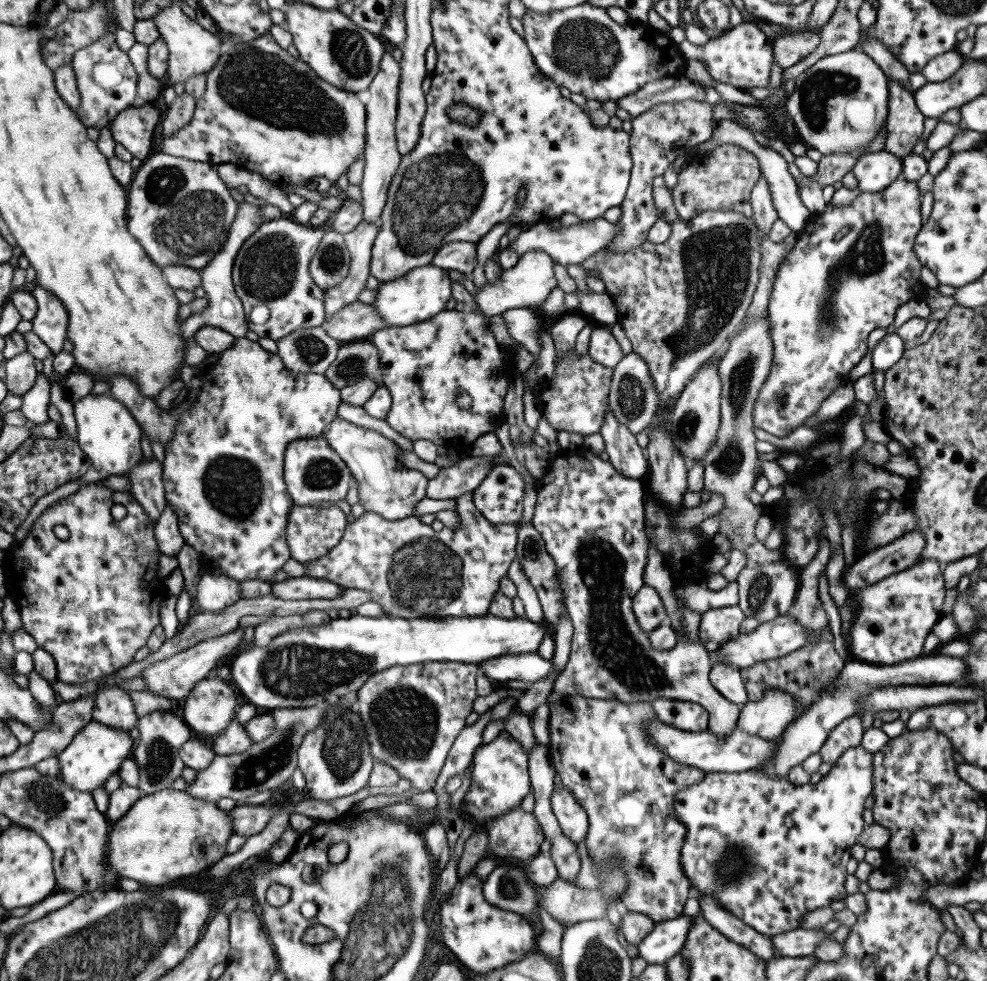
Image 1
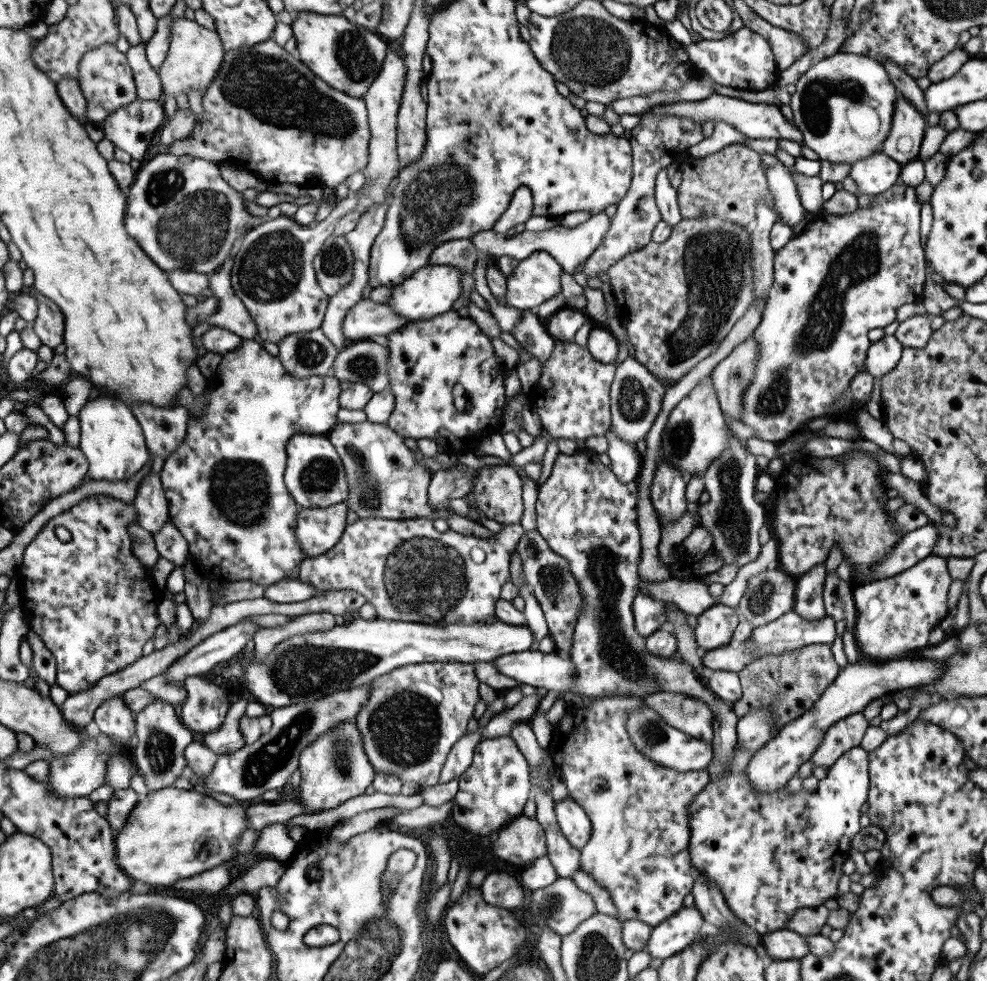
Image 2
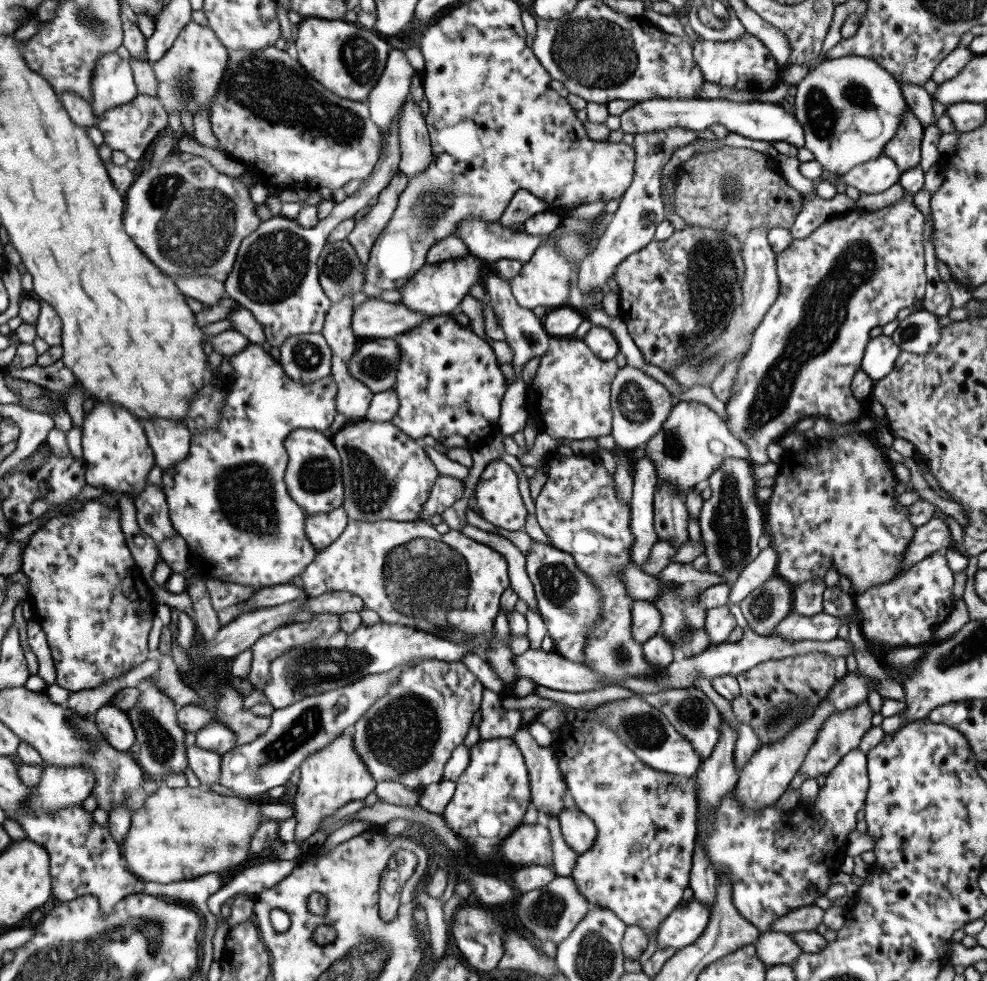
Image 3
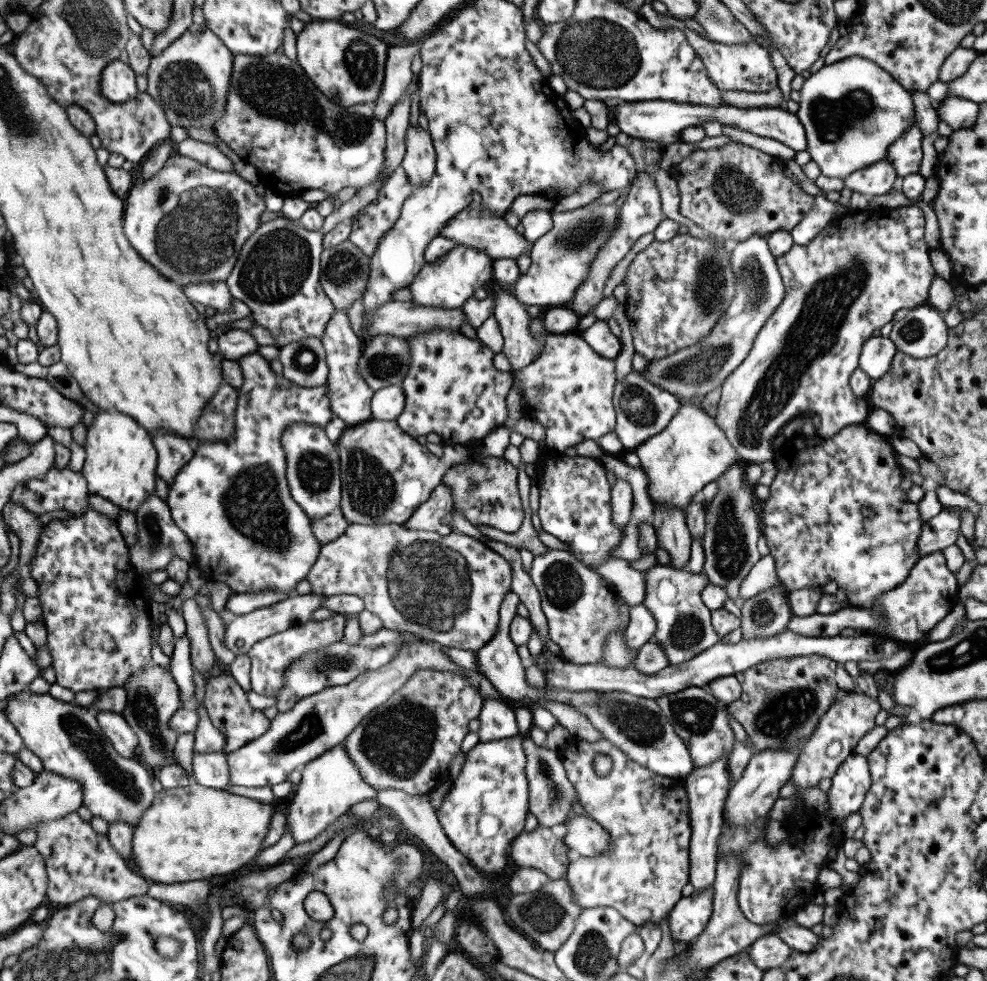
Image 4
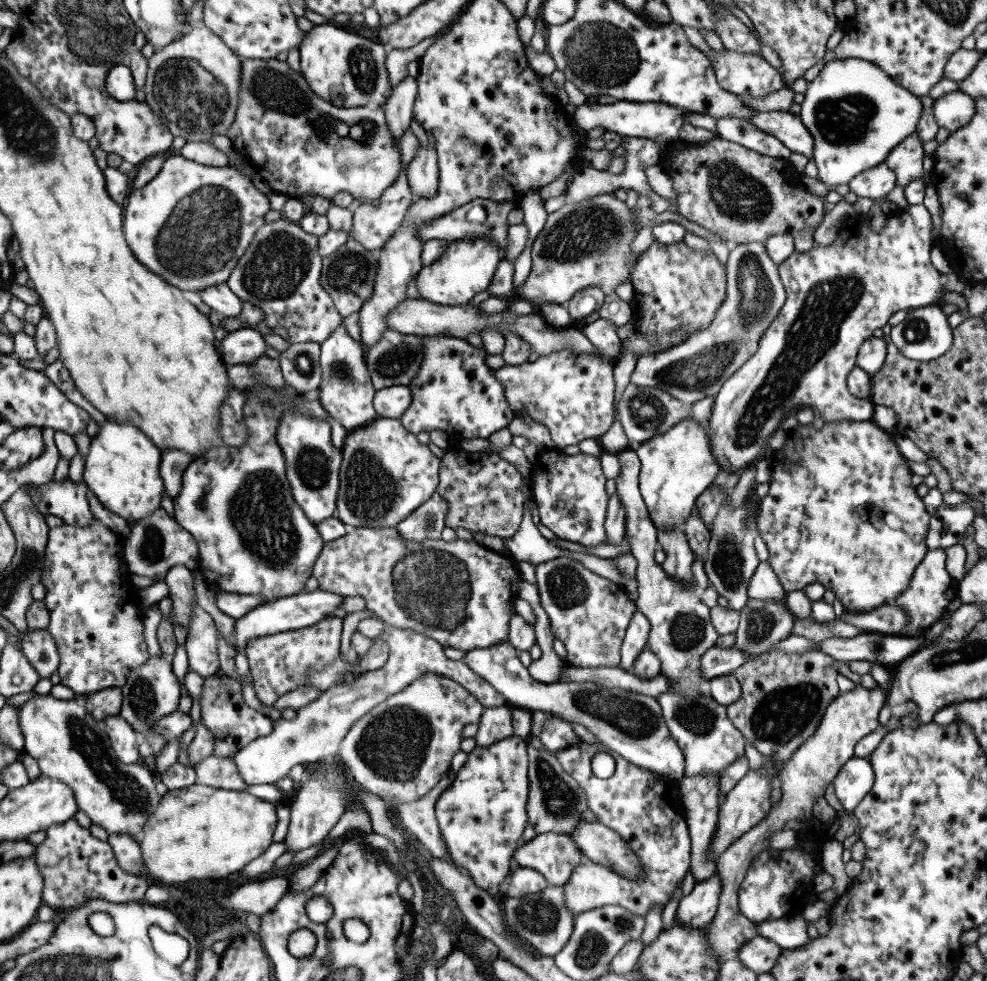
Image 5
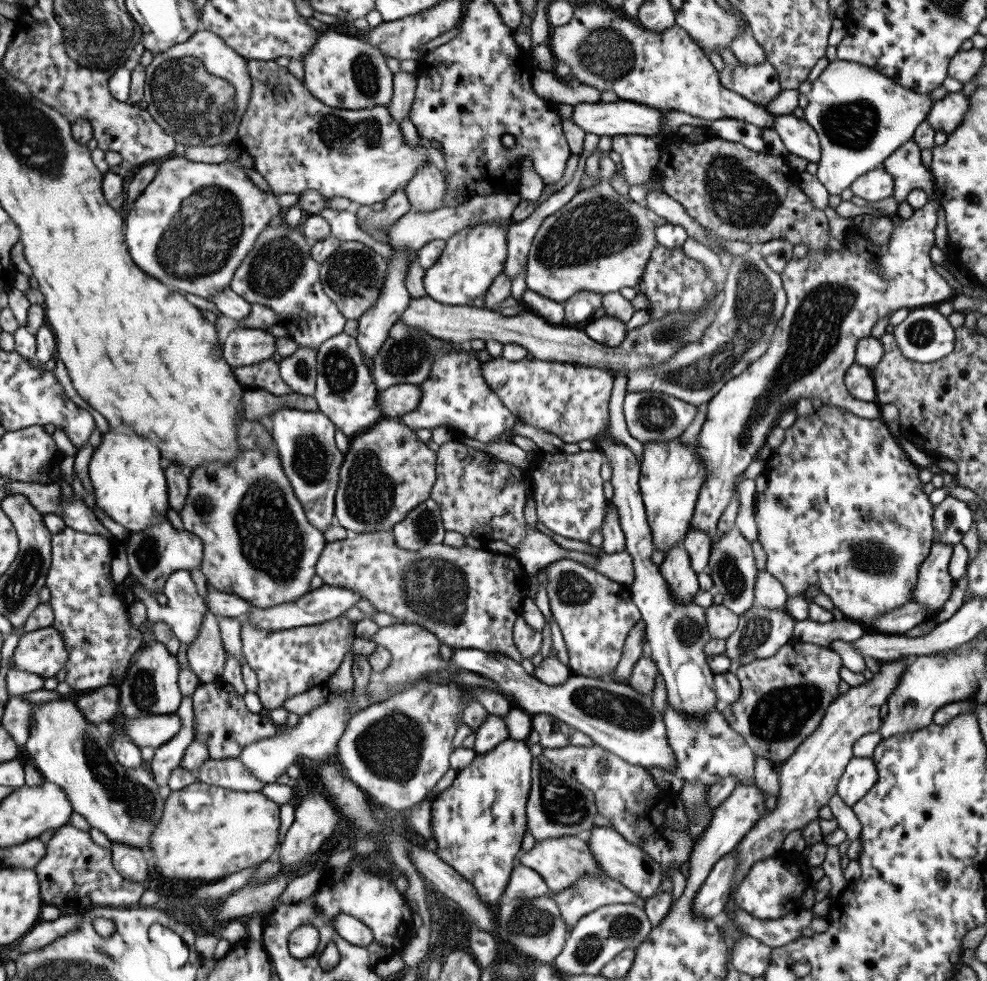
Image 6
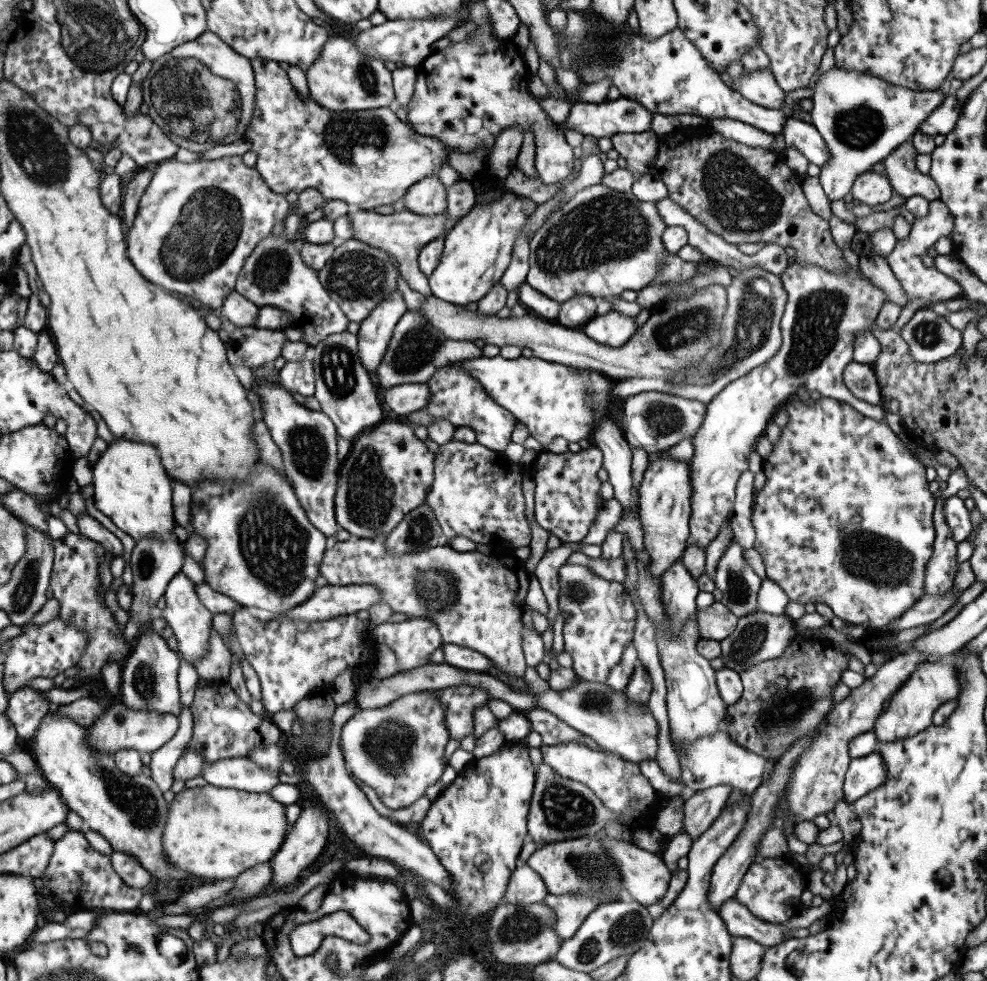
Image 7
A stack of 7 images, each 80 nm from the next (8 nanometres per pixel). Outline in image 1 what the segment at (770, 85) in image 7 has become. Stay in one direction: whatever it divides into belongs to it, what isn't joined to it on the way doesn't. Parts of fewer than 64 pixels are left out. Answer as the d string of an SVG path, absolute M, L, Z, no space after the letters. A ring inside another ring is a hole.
M743 22L739 26L727 28L718 37L710 38L697 46L687 42L687 39L677 44L683 60L698 60L702 62L709 76L736 88L765 88L769 82L772 57L772 43L768 36L758 29L754 23Z

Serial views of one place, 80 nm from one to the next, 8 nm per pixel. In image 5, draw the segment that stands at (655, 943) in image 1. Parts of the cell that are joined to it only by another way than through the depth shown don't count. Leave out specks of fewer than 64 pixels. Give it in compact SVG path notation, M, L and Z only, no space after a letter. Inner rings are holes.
M715 871L713 876L694 885L689 894L680 898L675 919L690 929L702 929L713 920L719 895L719 876Z

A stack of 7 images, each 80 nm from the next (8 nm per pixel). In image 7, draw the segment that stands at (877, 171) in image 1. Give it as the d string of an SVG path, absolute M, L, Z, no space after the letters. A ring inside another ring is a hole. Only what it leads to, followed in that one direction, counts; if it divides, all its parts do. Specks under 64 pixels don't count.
M871 170L859 174L850 188L852 198L867 206L887 202L891 198L891 190L892 186L886 175L883 177L878 172Z

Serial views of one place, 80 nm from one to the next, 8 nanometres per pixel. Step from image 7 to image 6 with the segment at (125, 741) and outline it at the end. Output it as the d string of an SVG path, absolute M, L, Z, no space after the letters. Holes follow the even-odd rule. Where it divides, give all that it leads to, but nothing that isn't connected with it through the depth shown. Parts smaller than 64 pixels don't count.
M119 708L109 721L112 725L112 731L113 724L116 724L116 722L122 724L122 732L124 732L124 734L128 736L128 739L139 748L150 746L155 749L161 746L165 741L171 740L173 735L181 728L179 717L175 713L143 715L142 717L128 719L126 716L123 716Z

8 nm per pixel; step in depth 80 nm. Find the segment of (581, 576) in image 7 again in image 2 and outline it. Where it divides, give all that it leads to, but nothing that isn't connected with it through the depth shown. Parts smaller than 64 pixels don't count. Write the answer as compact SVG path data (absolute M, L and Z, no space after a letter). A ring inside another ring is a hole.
M536 530L524 533L516 544L515 551L522 560L524 582L531 586L531 592L541 607L548 628L548 636L554 642L555 650L562 650L569 656L574 626L584 600L577 581L569 572L567 561L555 554Z

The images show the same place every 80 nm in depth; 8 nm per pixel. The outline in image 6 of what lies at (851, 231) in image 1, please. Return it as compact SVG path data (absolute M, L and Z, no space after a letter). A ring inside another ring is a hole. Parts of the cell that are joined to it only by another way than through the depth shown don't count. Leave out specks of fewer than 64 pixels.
M926 202L921 208L913 209L911 217L907 219L901 218L901 224L898 227L892 227L892 233L889 240L882 244L881 246L875 246L868 238L867 230L857 229L850 235L848 235L845 241L842 243L843 251L833 251L830 250L828 254L819 254L818 252L808 252L801 259L789 259L783 270L779 273L780 279L782 280L782 287L786 292L786 305L784 306L781 318L775 323L775 330L773 330L773 337L771 337L771 343L769 343L769 348L765 348L765 353L759 357L759 359L753 361L743 373L739 376L732 377L727 380L723 387L706 403L706 416L699 432L696 436L696 451L705 467L705 481L703 481L702 487L699 489L695 504L693 516L690 520L690 526L696 528L701 532L704 532L709 537L712 537L716 533L716 524L718 518L722 515L725 507L730 503L731 497L734 495L734 483L737 478L741 476L746 471L749 471L751 462L753 462L758 454L758 449L763 446L766 441L766 436L768 432L776 426L776 420L779 416L793 409L797 400L800 398L812 399L816 397L820 400L821 406L831 406L831 408L841 408L843 412L849 412L858 417L863 417L866 419L877 419L880 418L879 405L871 402L864 402L863 400L856 400L851 397L851 394L847 392L844 386L843 378L845 370L854 363L854 348L857 346L857 342L861 338L870 335L870 330L872 326L883 316L894 312L898 308L908 308L913 309L923 306L935 306L941 301L950 300L956 293L949 287L949 284L941 277L931 266L931 260L929 259L929 249L934 245L933 243L933 229L937 226L937 212L935 211L935 206L937 203Z

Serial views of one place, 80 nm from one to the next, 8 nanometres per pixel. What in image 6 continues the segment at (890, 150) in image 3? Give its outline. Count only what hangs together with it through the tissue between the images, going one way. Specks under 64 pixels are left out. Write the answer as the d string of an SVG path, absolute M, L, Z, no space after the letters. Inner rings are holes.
M914 140L899 145L885 160L881 167L893 181L892 197L899 204L906 199L911 190L920 188L928 198L934 194L934 178L920 161L920 148Z

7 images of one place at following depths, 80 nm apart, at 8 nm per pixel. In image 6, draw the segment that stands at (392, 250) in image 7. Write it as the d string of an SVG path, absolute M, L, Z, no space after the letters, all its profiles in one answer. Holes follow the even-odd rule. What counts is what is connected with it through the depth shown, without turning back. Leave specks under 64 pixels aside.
M516 191L505 194L488 194L472 196L461 206L439 207L426 213L407 211L395 222L392 222L385 230L386 244L392 248L400 248L408 256L408 267L404 274L404 285L410 298L417 299L426 296L423 286L424 268L417 264L417 251L431 240L446 241L455 232L475 223L492 223L501 221L504 223L517 206L519 196Z

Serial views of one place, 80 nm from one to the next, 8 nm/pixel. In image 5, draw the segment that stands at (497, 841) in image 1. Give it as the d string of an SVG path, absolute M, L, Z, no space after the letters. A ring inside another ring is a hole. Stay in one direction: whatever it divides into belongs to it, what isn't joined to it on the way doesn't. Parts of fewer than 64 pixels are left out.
M553 832L535 834L527 843L520 840L512 858L518 867L539 872L547 885L555 887L563 887L571 871L587 859L575 848L569 836Z

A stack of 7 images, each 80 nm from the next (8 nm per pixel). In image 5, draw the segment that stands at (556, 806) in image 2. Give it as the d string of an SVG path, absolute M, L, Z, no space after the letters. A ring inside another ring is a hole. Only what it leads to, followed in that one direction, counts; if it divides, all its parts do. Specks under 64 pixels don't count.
M583 820L567 836L585 858L599 864L599 867L609 867L627 879L641 877L635 854L609 827L599 822L589 823Z

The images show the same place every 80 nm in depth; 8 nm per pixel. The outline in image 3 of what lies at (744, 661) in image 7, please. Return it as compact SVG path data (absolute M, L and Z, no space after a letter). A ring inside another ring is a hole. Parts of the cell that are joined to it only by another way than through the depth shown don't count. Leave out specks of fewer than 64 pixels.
M775 574L737 605L747 626L755 634L767 636L792 612L792 587Z

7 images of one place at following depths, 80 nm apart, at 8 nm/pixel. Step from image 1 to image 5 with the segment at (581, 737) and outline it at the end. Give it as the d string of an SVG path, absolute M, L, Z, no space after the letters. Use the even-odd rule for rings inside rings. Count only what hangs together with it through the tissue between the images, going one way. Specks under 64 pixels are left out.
M581 742L566 747L562 753L555 751L553 755L561 768L583 789L587 809L594 814L597 822L615 832L635 854L641 877L627 879L609 867L599 867L599 864L585 859L571 871L563 886L564 905L573 915L605 905L615 905L643 917L649 907L659 905L663 908L678 883L683 880L690 864L690 839L678 781L629 764L612 751L611 754L616 759L613 774L609 778L597 778L591 772L590 762L594 753L599 752L607 753L609 750L597 742Z

